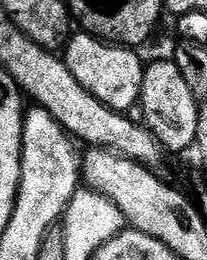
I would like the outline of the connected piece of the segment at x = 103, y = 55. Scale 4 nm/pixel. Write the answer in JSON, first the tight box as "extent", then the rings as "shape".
{"extent":[64,31,144,111],"shape":[[[89,31],[75,32],[70,37],[64,48],[64,60],[67,69],[76,80],[78,80],[90,94],[100,103],[104,103],[109,109],[115,111],[130,111],[130,108],[139,104],[142,96],[142,75],[144,72],[144,61],[141,61],[130,49],[125,49],[125,44],[111,43],[101,36],[95,35]]]}

